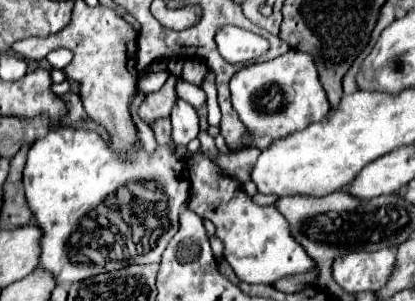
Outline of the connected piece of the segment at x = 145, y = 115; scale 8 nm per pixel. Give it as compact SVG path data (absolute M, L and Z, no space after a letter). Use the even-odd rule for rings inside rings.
M172 75L172 77L168 77L168 81L162 85L160 91L146 95L144 103L142 103L140 109L138 109L138 115L140 115L146 123L154 121L154 117L166 117L166 115L170 115L174 103L178 101L176 81L178 81L178 77Z

